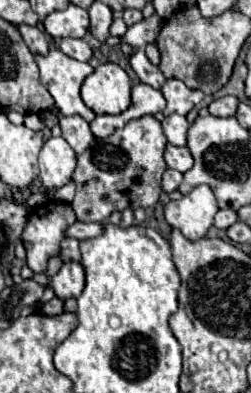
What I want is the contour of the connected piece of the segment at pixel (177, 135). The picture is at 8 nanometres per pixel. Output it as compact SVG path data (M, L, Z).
M168 115L162 121L162 129L164 129L164 135L166 135L170 145L178 145L178 147L186 145L186 133L188 133L186 117L182 117L182 115Z

